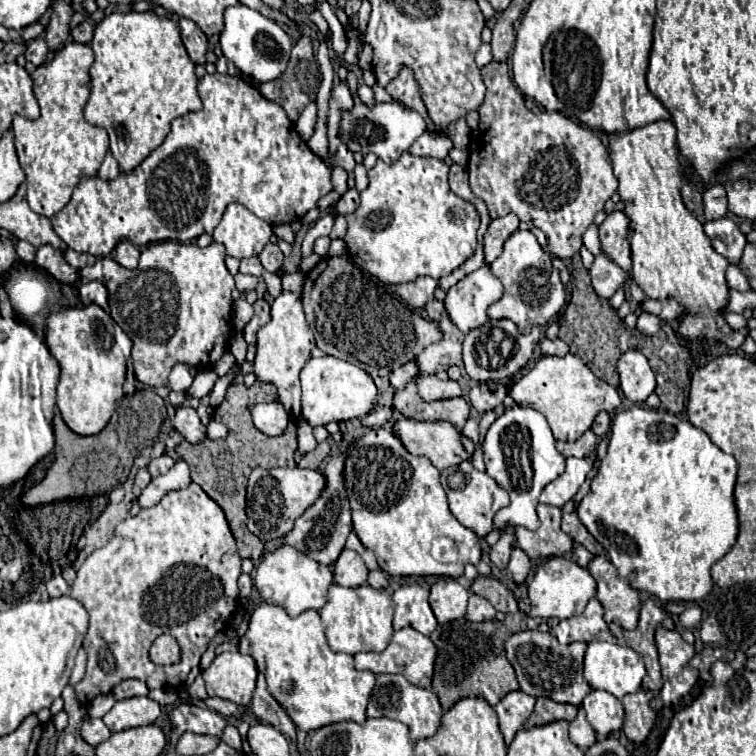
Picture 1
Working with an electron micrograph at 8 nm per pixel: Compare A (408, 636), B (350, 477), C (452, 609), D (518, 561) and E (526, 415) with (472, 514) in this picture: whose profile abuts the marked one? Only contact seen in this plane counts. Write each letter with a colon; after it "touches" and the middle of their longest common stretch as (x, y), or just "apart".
A: apart
B: touches (453, 513)
C: apart
D: apart
E: touches (500, 507)

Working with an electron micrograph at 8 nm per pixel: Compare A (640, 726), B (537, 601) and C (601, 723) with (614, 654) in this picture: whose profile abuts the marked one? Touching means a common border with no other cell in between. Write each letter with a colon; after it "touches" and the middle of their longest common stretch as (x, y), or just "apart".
A: touches (630, 693)
B: apart
C: touches (607, 691)

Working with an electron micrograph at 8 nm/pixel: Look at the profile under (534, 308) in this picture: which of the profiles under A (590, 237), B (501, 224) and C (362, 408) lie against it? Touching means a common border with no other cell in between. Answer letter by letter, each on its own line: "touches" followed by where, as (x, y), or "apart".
A: apart
B: touches (502, 247)
C: apart

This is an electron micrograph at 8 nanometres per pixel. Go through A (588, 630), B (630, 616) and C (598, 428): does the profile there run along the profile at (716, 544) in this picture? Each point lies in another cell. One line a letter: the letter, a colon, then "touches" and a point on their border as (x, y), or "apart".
A: apart
B: touches (622, 575)
C: touches (610, 425)

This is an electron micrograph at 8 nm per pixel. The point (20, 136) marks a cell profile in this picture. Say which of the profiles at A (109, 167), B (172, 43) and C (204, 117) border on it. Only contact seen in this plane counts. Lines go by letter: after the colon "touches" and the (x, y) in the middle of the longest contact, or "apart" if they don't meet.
A: touches (101, 162)
B: touches (88, 99)
C: touches (71, 195)

